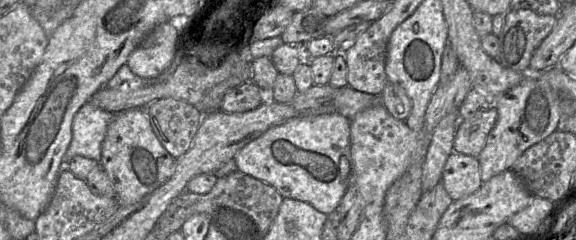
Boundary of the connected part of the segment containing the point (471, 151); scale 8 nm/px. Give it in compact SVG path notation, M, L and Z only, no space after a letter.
M496 108L476 112L467 119L460 118L454 136L453 151L477 158L485 147L487 136L498 119Z

